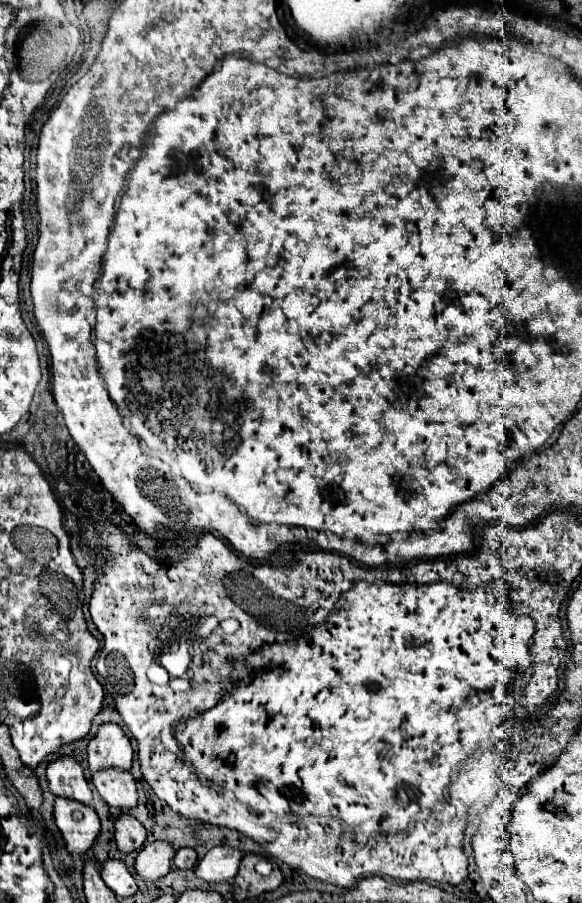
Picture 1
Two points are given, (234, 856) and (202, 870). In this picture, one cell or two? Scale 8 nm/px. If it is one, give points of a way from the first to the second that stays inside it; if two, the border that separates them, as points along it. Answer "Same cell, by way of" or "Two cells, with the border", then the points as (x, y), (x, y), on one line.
Same cell, by way of (219, 864)

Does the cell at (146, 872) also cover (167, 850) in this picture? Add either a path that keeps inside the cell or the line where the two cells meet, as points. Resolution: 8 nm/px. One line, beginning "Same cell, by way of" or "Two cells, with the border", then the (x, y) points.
Same cell, by way of (156, 861)

